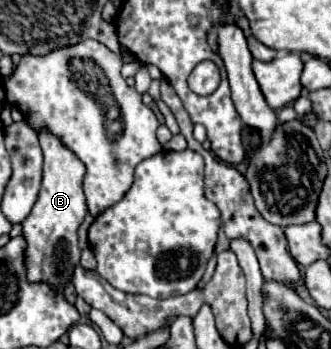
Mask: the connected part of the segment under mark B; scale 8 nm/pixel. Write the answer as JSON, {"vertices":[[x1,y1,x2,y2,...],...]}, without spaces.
{"vertices":[[37,128,37,136,43,148,45,164,39,198,31,214,23,222,23,236,27,240,27,278,31,282,51,282,57,290,63,290,71,280,71,270,79,264,81,256,81,250,77,246,77,228,87,214,87,200,83,192,85,164,47,128]]}

